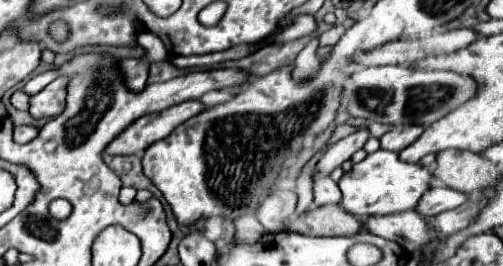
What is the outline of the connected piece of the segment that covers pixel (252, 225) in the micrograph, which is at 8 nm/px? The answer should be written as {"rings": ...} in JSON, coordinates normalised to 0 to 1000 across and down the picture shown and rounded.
{"rings":[[[483,808],[467,831],[467,906],[475,914],[511,914],[519,891],[527,891],[535,868],[523,861],[523,846],[511,831],[507,808]]]}

